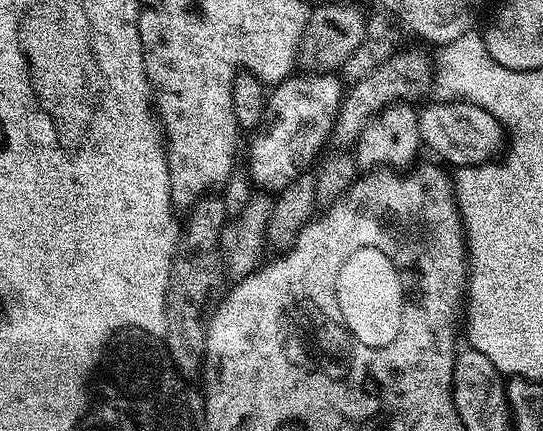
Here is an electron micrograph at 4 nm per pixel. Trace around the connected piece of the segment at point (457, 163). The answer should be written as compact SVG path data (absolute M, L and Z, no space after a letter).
M440 100L431 102L428 108L420 107L419 113L419 138L424 145L427 144L440 156L440 161L446 162L455 168L472 168L475 164L485 164L489 160L494 160L500 155L501 144L499 148L499 136L501 140L501 125L498 120L476 104L469 104L465 100Z

